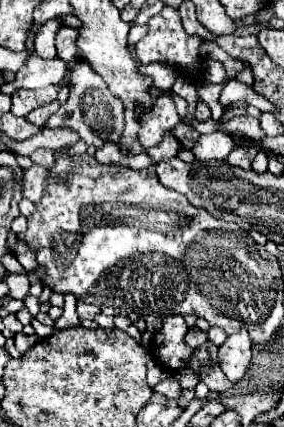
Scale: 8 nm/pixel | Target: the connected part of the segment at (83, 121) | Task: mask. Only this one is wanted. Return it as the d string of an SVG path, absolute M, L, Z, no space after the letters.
M77 61L77 63L73 63L71 73L69 73L69 99L49 118L46 127L73 129L87 143L87 147L101 149L107 141L117 143L121 139L121 133L125 129L123 105L121 105L121 101L117 101L117 97L111 93L111 89L107 89L107 85L103 85L103 77L99 77L87 65L87 61Z

